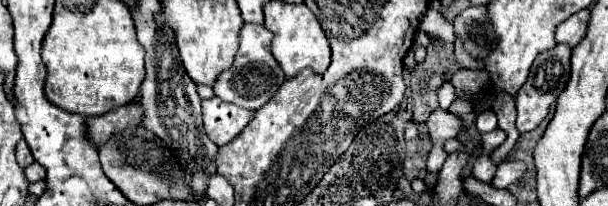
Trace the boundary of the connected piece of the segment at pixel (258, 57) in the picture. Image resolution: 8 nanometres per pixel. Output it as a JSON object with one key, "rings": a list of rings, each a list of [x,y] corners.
{"rings":[[[244,23],[240,31],[240,47],[238,47],[234,65],[228,71],[224,71],[214,83],[214,93],[222,101],[228,101],[246,109],[260,109],[276,95],[280,85],[286,81],[286,77],[282,75],[282,69],[278,67],[278,63],[274,63],[274,57],[270,55],[270,39],[272,35],[270,31],[266,31],[264,25]]]}

